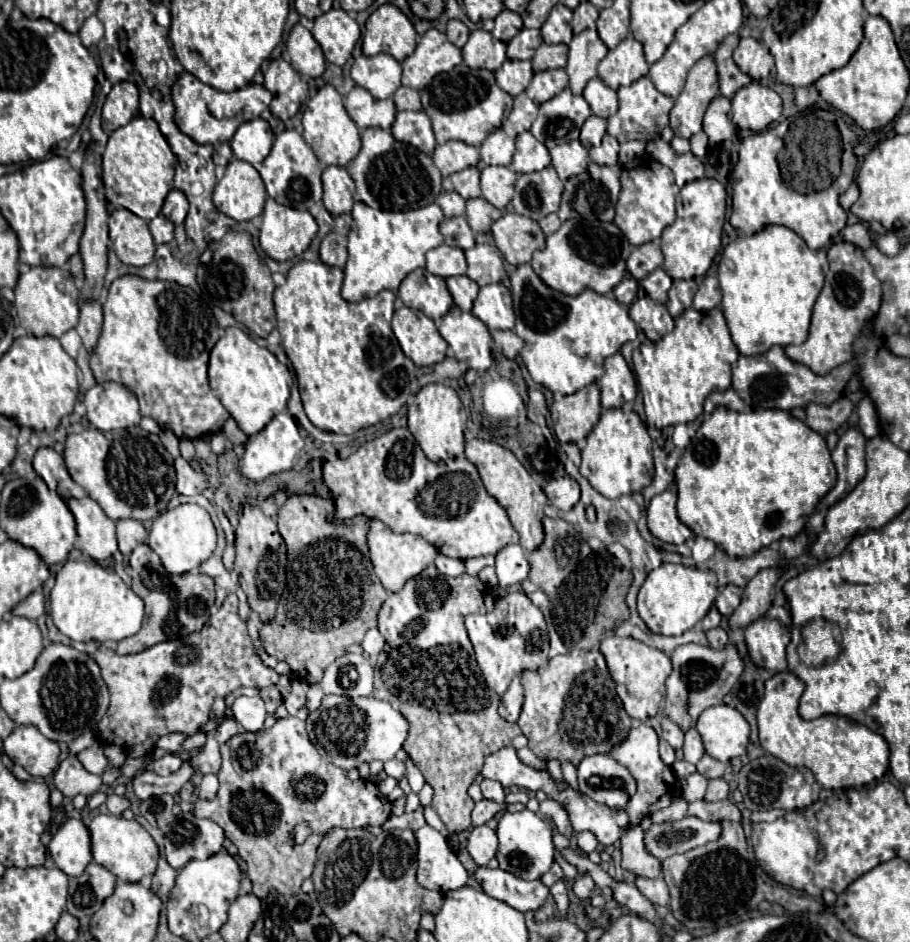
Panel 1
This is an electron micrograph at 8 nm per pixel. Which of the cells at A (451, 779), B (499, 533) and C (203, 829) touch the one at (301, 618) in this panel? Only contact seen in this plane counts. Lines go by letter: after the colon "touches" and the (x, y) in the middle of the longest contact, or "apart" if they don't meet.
A: touches (380, 608)
B: touches (353, 517)
C: apart

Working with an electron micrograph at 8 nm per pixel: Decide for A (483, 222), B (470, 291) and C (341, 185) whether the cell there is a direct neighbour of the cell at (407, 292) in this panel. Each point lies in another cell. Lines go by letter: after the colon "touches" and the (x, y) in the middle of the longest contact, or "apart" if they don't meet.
A: apart
B: touches (449, 293)
C: apart

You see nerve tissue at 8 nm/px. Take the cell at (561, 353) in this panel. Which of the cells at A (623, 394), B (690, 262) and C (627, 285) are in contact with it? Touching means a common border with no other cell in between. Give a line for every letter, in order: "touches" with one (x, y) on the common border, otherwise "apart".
A: touches (603, 365)
B: apart
C: touches (617, 301)

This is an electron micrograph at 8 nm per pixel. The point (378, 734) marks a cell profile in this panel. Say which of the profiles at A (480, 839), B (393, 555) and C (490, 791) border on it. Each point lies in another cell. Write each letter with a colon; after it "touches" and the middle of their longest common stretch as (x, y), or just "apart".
A: apart
B: apart
C: apart

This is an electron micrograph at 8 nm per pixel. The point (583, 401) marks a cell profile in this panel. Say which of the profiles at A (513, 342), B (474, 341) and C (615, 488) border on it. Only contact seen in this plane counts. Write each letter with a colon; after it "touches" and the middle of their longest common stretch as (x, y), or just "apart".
A: apart
B: apart
C: touches (595, 425)

